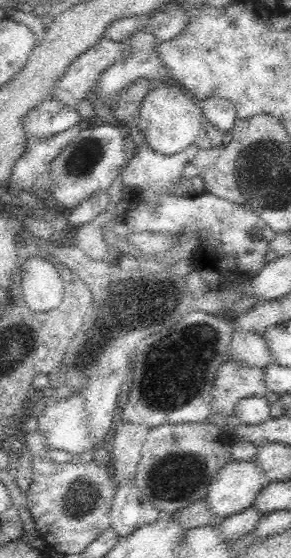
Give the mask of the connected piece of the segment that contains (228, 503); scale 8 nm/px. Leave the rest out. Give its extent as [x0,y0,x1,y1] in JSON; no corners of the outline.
[205,459,269,517]

